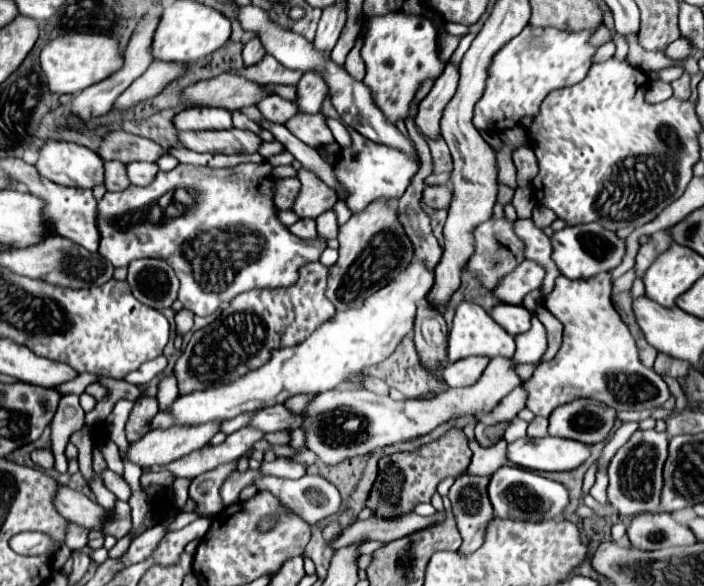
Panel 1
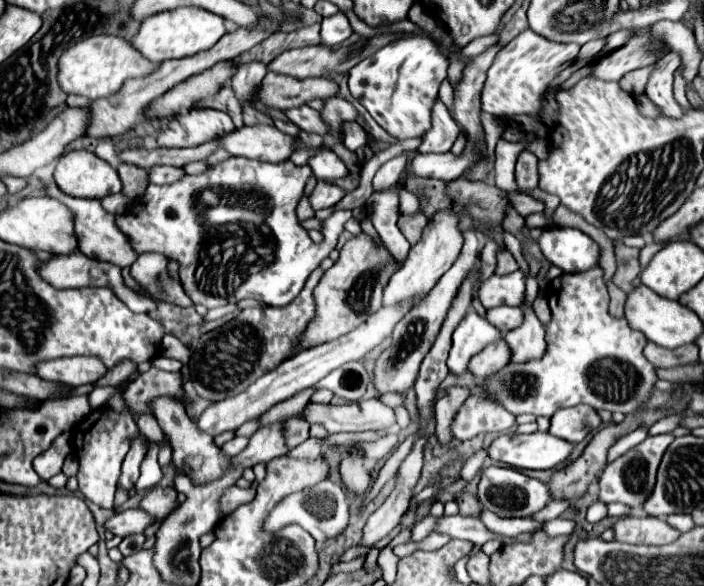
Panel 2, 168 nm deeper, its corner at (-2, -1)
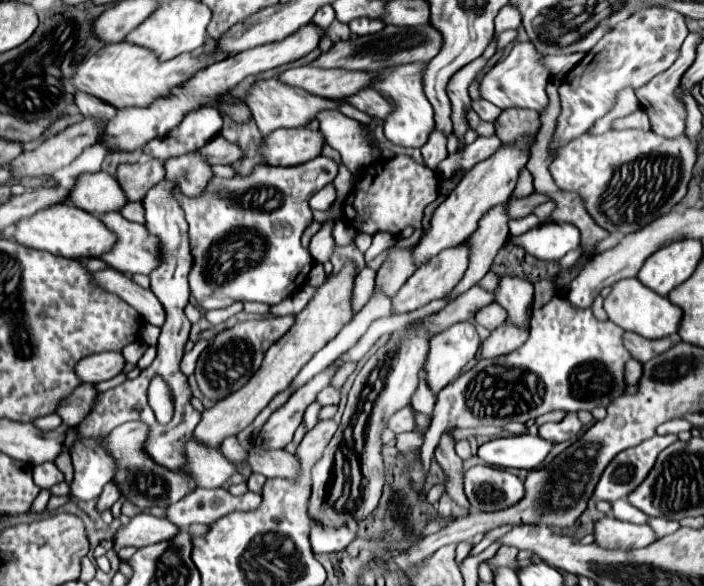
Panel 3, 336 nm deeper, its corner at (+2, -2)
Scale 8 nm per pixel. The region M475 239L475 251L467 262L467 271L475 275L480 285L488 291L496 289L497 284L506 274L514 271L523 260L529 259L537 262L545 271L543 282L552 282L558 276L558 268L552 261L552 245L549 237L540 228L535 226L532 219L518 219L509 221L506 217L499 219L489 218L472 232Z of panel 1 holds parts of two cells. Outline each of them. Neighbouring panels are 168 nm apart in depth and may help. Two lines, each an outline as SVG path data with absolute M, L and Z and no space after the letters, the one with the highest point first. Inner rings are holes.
M506 217L499 219L489 218L472 232L475 239L475 251L467 262L467 271L475 275L480 285L488 291L496 289L497 284L506 274L514 271L516 266L525 260L525 243L513 231L515 221L509 221Z
M518 219L513 231L525 243L525 259L537 262L545 271L543 282L552 282L558 276L558 268L552 261L552 245L549 237L535 226L532 219Z

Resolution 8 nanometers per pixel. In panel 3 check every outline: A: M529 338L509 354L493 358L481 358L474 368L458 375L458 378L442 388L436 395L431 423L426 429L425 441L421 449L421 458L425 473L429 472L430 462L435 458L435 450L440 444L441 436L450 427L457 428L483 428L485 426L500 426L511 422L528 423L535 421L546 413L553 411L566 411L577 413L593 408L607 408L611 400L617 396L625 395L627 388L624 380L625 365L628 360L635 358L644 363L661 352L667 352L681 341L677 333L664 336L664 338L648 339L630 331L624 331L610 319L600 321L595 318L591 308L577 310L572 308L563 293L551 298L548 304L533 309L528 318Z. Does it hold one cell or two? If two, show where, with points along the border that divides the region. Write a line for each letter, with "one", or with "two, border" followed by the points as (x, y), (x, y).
A: two, border (625, 331), (620, 336), (620, 343), (631, 357)

